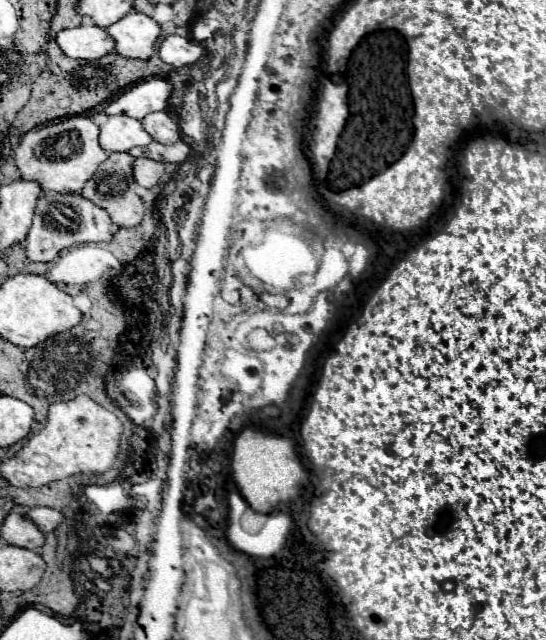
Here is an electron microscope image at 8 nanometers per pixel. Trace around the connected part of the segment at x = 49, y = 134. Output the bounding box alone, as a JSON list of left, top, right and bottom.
[16,115,108,193]

